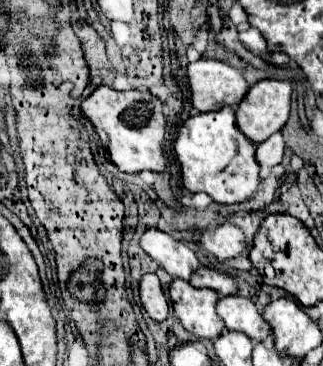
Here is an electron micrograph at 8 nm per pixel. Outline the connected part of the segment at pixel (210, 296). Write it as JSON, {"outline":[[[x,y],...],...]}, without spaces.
{"outline":[[[173,280],[169,286],[173,310],[183,328],[199,338],[215,340],[223,334],[225,324],[215,312],[219,294],[207,288],[193,288],[185,280]]]}

